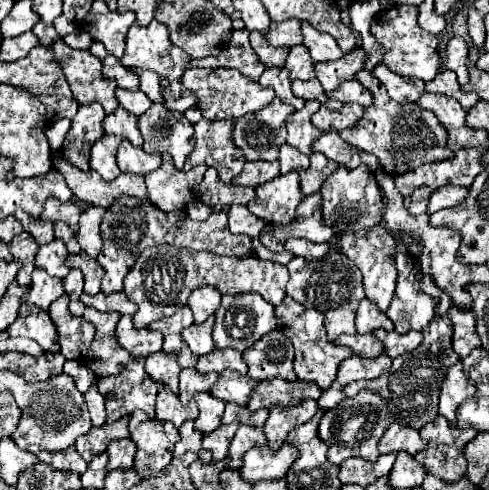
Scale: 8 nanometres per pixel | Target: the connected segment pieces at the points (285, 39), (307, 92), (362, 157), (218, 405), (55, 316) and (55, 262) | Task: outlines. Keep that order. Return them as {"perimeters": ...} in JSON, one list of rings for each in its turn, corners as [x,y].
{"perimeters":[[[[286,19],[282,23],[270,23],[270,31],[266,31],[266,39],[276,47],[294,47],[302,43],[300,19]]],[[[312,79],[312,81],[292,81],[292,93],[296,97],[302,97],[302,99],[318,99],[324,107],[328,109],[340,109],[342,103],[336,101],[336,99],[330,99],[326,97],[324,89],[320,87],[320,81],[318,79]]],[[[338,131],[322,133],[322,137],[312,145],[312,149],[324,153],[330,161],[344,165],[344,167],[356,167],[356,165],[362,165],[362,163],[368,165],[372,171],[376,171],[380,167],[380,161],[376,159],[376,155],[368,155],[366,151],[352,147],[350,143],[340,139]]],[[[202,391],[200,395],[194,395],[198,407],[200,407],[200,415],[194,421],[194,427],[200,429],[202,433],[210,433],[216,427],[220,427],[220,419],[224,413],[224,401],[212,397],[208,391]]],[[[62,295],[60,299],[56,299],[52,303],[52,307],[48,309],[56,329],[58,329],[58,337],[60,337],[60,353],[66,359],[76,359],[82,361],[84,359],[84,351],[88,351],[96,329],[92,327],[92,323],[88,323],[82,317],[74,317],[68,311],[68,295]]],[[[54,239],[52,243],[46,243],[38,249],[36,255],[36,267],[44,267],[52,277],[64,279],[70,273],[70,267],[66,265],[68,251],[60,239]]]]}

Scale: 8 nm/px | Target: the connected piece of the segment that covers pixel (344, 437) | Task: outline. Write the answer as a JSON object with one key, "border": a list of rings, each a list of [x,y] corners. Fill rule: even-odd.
{"border":[[[360,391],[356,397],[342,399],[332,411],[326,411],[322,415],[318,435],[330,447],[328,461],[334,465],[340,465],[348,457],[362,457],[368,461],[376,461],[380,455],[378,441],[384,435],[384,431],[388,429],[388,425],[392,425],[392,423],[394,423],[394,419],[392,419],[392,413],[388,413],[384,399],[380,399],[380,395],[376,395],[372,391]]]}

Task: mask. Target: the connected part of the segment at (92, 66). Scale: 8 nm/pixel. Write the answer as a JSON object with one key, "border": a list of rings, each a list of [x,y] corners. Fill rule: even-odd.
{"border":[[[56,39],[52,43],[52,51],[78,103],[98,101],[106,113],[112,113],[118,107],[118,101],[114,97],[116,81],[104,77],[98,57],[84,49],[72,49],[62,39]]]}

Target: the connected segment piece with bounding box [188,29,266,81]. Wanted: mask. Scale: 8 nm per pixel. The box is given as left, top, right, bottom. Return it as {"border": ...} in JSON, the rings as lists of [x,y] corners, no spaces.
{"border":[[[240,29],[232,33],[230,45],[216,57],[190,61],[188,67],[232,67],[250,77],[252,81],[258,81],[258,77],[264,73],[264,63],[260,63],[258,55],[252,51],[248,41],[248,31]]]}

